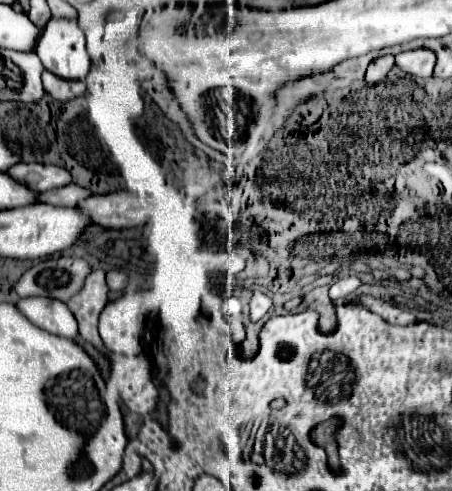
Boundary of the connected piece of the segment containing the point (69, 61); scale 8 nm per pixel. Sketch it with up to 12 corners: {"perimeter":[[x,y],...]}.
{"perimeter":[[51,17],[35,53],[65,81],[91,67],[77,21]]}

